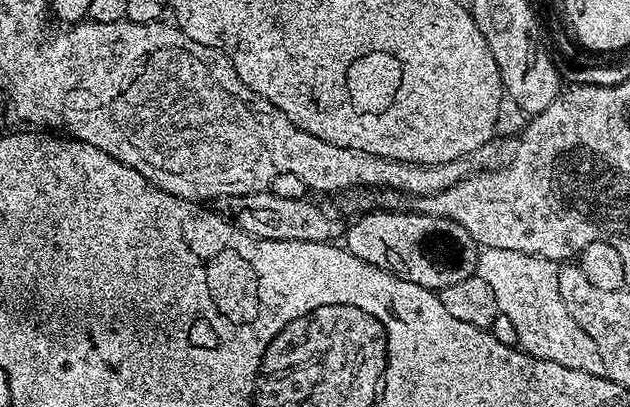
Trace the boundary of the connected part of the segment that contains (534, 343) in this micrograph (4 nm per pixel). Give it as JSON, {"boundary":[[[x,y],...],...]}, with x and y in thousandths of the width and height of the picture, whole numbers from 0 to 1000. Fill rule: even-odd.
{"boundary":[[[779,609],[778,614],[765,612],[757,629],[757,671],[756,681],[773,688],[773,698],[779,705],[779,717],[786,717],[786,747],[790,764],[805,776],[805,786],[811,786],[811,799],[817,803],[819,821],[824,823],[821,850],[832,860],[835,870],[849,875],[856,885],[881,885],[881,894],[894,894],[894,904],[916,904],[919,914],[938,914],[940,919],[959,919],[957,882],[951,875],[951,853],[944,848],[944,835],[938,835],[938,826],[932,826],[932,816],[925,816],[925,806],[919,806],[919,796],[913,796],[913,784],[906,776],[906,767],[900,767],[900,747],[894,747],[894,727],[887,727],[887,654],[886,646],[857,634],[856,629],[843,629],[837,619],[811,619],[811,609]]]}

